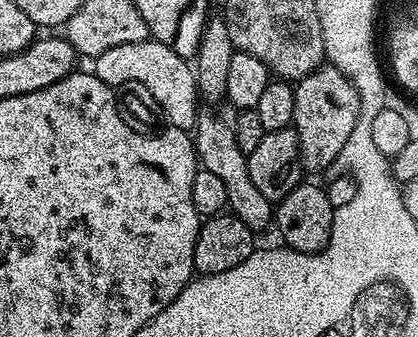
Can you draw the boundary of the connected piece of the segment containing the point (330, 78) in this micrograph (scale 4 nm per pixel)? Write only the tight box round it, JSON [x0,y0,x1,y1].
[292,62,362,173]

